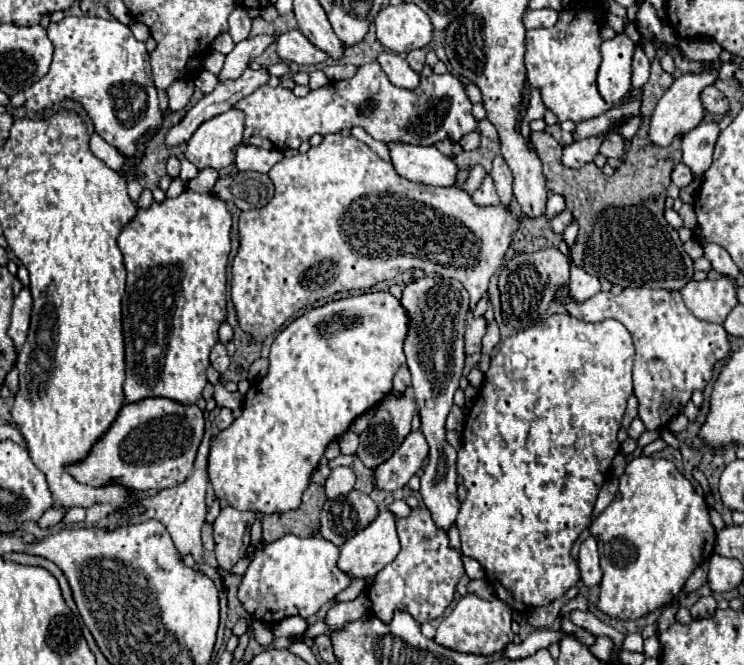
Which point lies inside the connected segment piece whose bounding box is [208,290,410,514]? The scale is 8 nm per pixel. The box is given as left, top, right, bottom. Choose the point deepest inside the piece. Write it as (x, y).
(333, 363)

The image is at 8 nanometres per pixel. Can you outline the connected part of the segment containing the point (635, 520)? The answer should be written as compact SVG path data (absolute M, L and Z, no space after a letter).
M640 456L634 458L620 476L620 498L614 500L590 526L592 536L600 542L600 566L604 572L600 584L598 608L612 618L636 620L656 608L664 608L684 588L692 572L714 554L716 532L710 524L704 496L698 496L692 484L676 470L670 460Z

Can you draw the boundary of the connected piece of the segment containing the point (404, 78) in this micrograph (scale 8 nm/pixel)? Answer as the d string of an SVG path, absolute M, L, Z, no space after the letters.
M382 50L378 54L378 64L382 66L382 70L386 72L388 80L394 84L394 86L400 86L400 88L416 88L418 86L418 80L420 80L420 74L414 72L408 62L404 60L402 54L396 54L396 52L390 52L390 50Z

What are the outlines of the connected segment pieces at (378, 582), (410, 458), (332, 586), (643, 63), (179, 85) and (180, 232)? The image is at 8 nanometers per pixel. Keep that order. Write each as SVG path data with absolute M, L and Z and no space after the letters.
M414 508L408 518L398 518L396 528L402 550L392 564L376 574L374 584L368 588L368 596L372 600L370 614L388 622L396 610L406 610L416 618L416 622L422 624L442 616L442 612L452 602L456 582L460 576L464 576L462 558L456 550L450 548L448 534L436 528L426 508Z
M410 432L408 438L402 442L402 446L396 450L396 454L384 462L384 466L378 466L374 470L376 484L382 490L398 490L408 484L408 480L422 468L422 462L428 456L428 442L424 434Z
M286 534L280 540L266 544L264 550L254 556L238 588L238 598L254 620L272 626L288 616L312 616L352 582L352 576L338 568L338 556L340 548L320 534L308 538Z
M638 46L634 52L634 62L632 62L632 86L642 88L648 82L648 78L650 78L650 60Z
M186 78L186 82L178 80L168 88L168 98L170 98L170 112L178 112L182 110L194 92L194 82L190 78Z
M184 190L178 198L166 198L162 204L152 204L148 210L138 210L134 220L122 230L118 236L118 246L124 256L124 266L128 272L126 278L126 294L122 298L122 328L124 328L124 344L126 344L126 380L124 380L124 404L136 404L146 398L168 398L180 402L184 406L196 404L202 398L202 390L206 386L206 368L210 350L218 342L218 330L222 322L226 322L226 266L232 250L232 212L228 204L214 194L198 194L192 190Z

